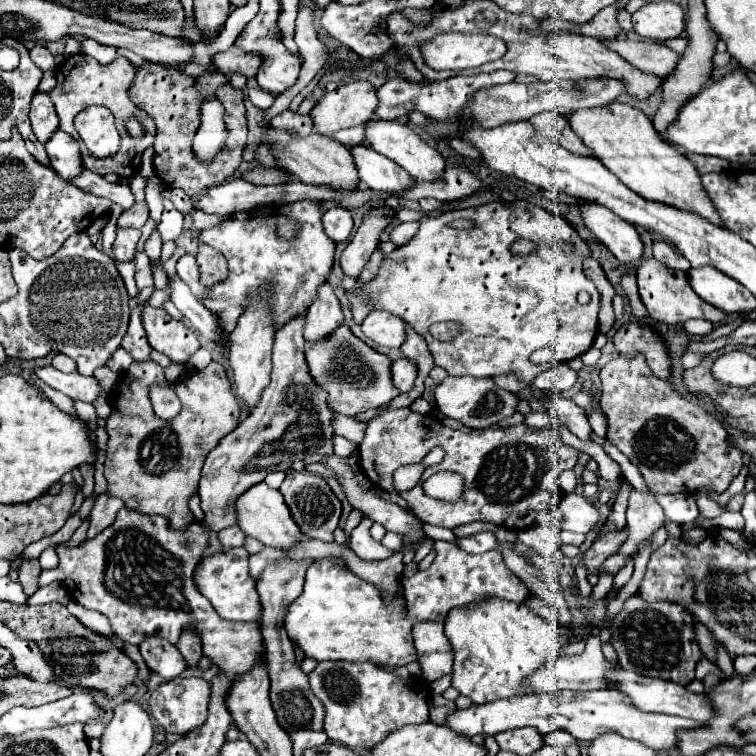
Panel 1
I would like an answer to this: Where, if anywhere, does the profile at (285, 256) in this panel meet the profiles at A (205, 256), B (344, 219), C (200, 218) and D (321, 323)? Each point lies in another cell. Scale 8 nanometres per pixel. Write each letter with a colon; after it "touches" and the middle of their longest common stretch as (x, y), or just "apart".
A: touches (225, 259)
B: touches (324, 231)
C: touches (215, 225)
D: touches (314, 295)

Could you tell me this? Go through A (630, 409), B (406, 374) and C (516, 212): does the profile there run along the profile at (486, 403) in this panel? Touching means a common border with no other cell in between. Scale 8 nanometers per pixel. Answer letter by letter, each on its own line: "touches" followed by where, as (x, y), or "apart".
A: apart
B: apart
C: touches (471, 375)

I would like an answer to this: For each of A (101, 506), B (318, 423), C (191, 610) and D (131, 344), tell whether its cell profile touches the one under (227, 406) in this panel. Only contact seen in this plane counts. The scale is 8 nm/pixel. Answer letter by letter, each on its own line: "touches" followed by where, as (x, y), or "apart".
A: touches (117, 497)
B: touches (208, 453)
C: touches (159, 515)
D: touches (142, 361)

